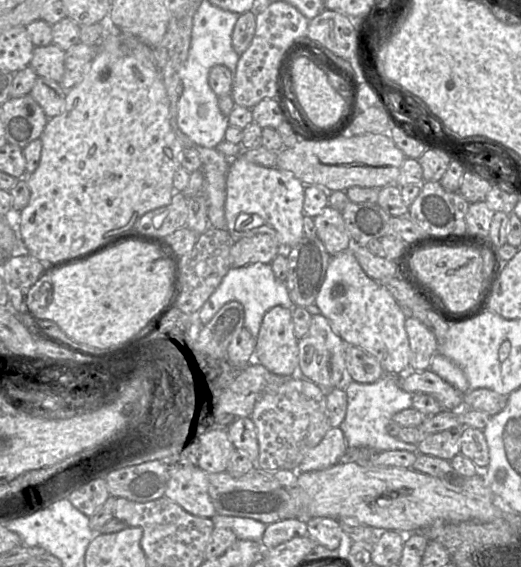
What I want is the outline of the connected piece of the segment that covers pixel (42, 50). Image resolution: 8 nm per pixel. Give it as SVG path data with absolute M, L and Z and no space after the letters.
M51 43L44 47L35 47L30 66L38 77L61 82L65 70L66 51Z

